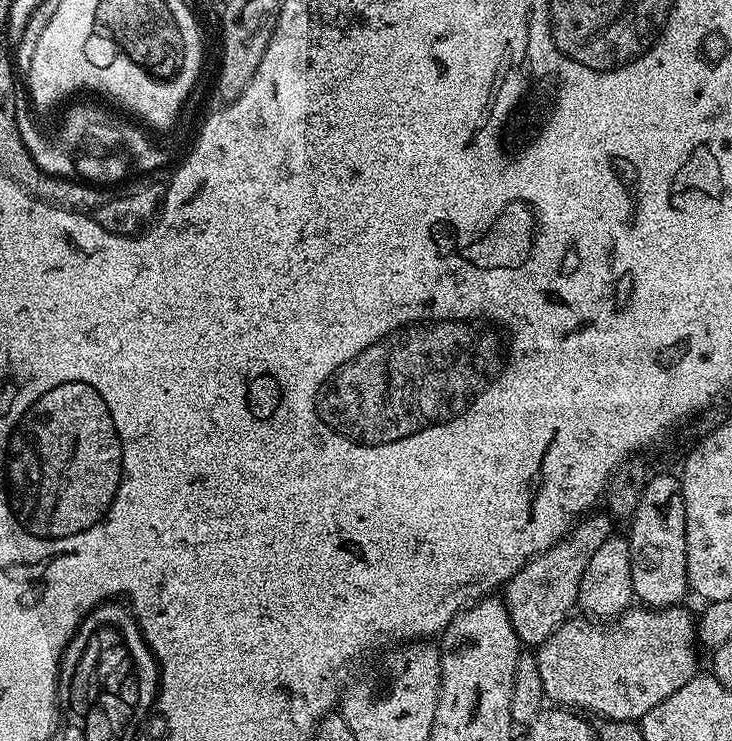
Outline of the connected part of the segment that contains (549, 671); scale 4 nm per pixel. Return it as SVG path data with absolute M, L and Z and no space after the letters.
M632 606L611 622L568 618L534 652L538 674L542 674L545 697L562 708L579 710L584 714L593 712L596 718L639 722L647 712L654 710L654 706L658 706L658 702L662 702L662 698L670 698L674 690L682 690L690 678L698 675L696 620L686 609L684 606L658 609Z

